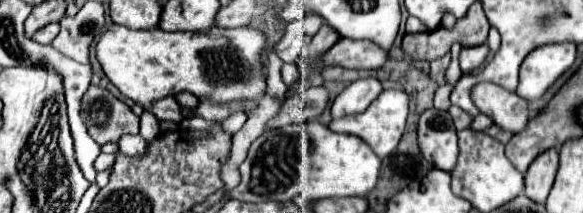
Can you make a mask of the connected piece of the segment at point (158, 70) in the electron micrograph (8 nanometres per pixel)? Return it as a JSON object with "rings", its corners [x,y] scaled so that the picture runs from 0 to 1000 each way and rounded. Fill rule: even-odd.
{"rings":[[[194,113],[166,207],[166,272],[184,366],[228,479],[245,498],[238,629],[262,657],[274,624],[271,563],[256,526],[259,488],[310,432],[328,432],[341,469],[396,479],[441,469],[458,441],[451,254],[458,169],[434,122],[369,131],[362,150],[283,150],[276,131],[225,141]]]}

